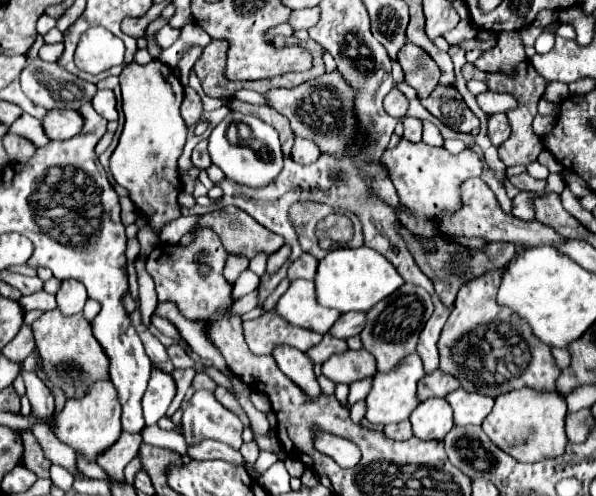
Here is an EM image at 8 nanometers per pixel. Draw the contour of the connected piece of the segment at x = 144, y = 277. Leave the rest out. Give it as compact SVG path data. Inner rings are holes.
M137 258L135 262L135 269L138 276L139 284L139 303L142 319L146 325L150 325L149 313L153 312L153 301L157 300L155 285L152 277L145 269L145 261Z

